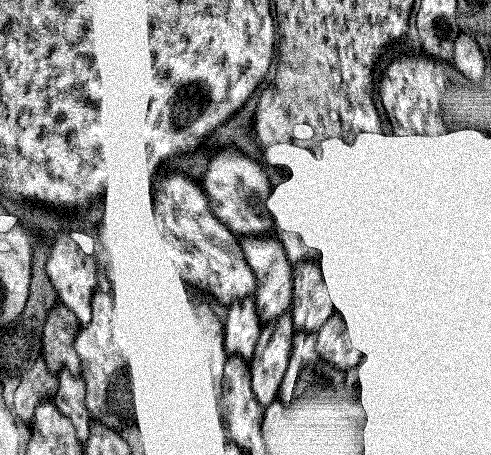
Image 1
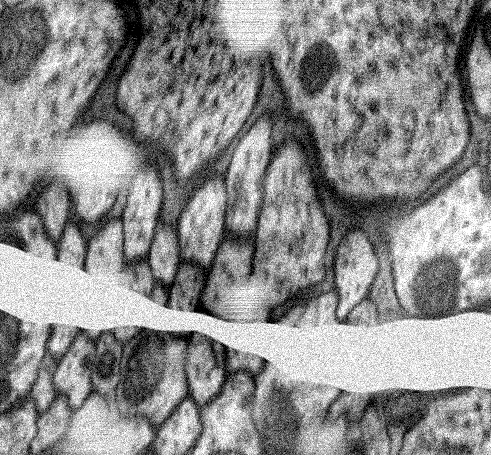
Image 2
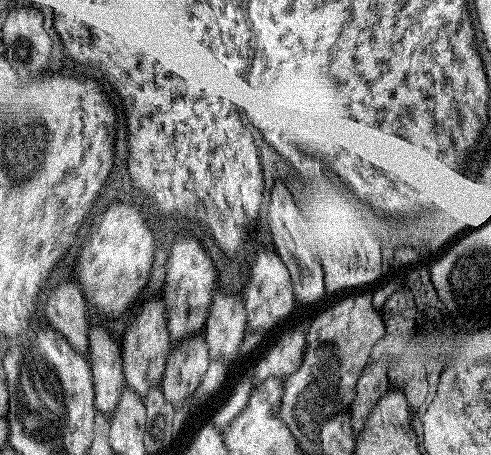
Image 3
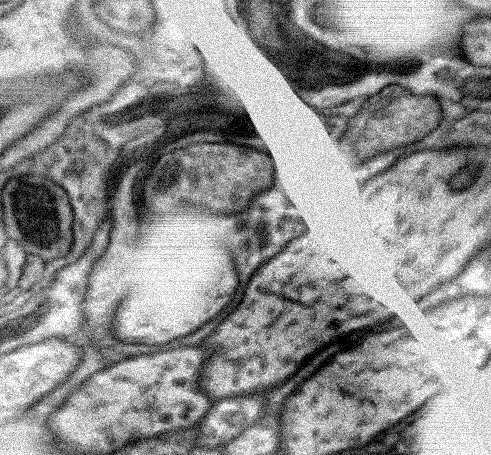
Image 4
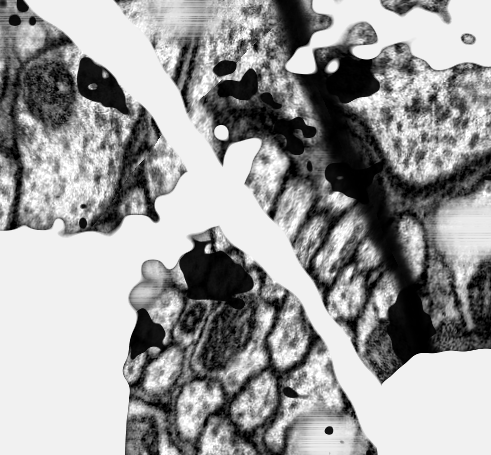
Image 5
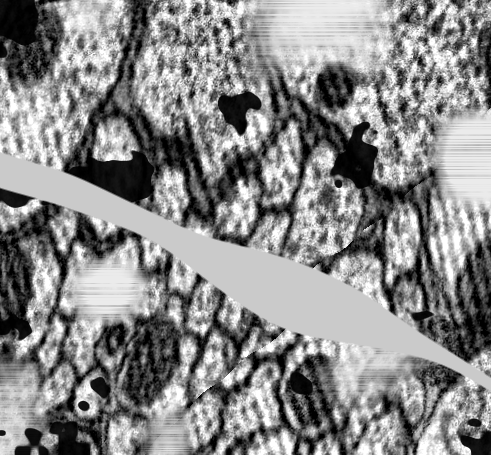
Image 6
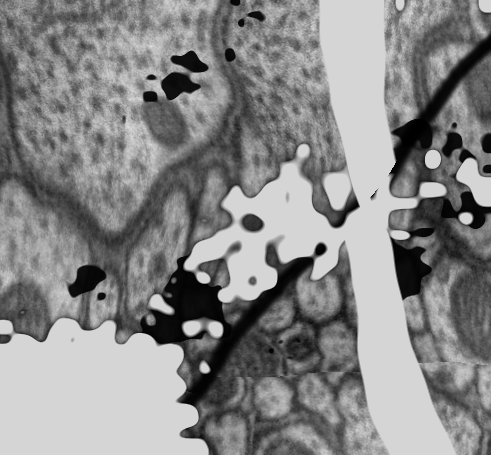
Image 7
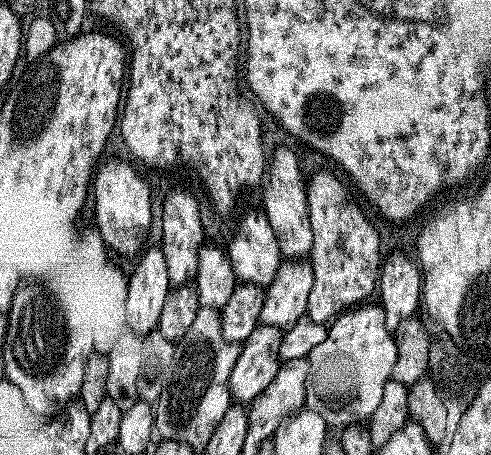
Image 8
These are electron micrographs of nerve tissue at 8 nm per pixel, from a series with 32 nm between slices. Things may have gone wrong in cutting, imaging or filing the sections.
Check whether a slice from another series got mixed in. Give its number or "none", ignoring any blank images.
4

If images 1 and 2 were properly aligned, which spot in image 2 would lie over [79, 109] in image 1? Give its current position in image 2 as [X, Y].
[363, 90]

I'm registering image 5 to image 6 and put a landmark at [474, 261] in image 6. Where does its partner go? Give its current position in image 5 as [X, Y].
[486, 262]

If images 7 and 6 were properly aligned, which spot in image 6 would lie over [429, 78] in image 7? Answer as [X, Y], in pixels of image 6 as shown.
[128, 20]

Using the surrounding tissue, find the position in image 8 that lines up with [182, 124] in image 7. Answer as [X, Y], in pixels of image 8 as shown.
[305, 114]

